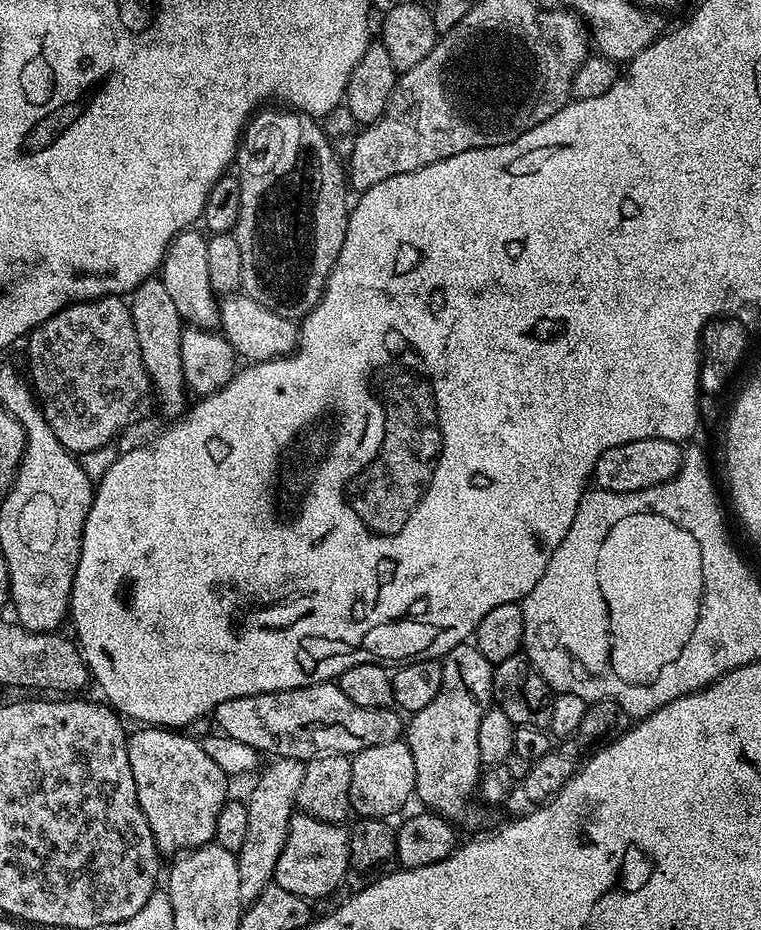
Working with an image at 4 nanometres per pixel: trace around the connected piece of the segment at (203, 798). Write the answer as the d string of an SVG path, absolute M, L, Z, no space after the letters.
M140 726L137 727L137 732L134 731L129 735L128 738L128 753L130 754L130 770L134 770L134 786L138 790L138 806L142 806L142 814L146 814L146 822L150 822L150 830L154 834L154 842L158 846L158 850L162 854L168 854L168 852L176 852L175 854L183 854L193 848L200 848L203 844L211 844L213 843L215 834L216 834L216 823L218 822L218 810L222 810L222 806L224 805L224 801L229 799L230 792L228 792L228 782L230 782L229 777L224 774L224 772L219 768L218 763L214 762L213 758L210 758L206 751L203 750L200 745L199 739L193 738L183 731L180 730L169 730L164 726Z

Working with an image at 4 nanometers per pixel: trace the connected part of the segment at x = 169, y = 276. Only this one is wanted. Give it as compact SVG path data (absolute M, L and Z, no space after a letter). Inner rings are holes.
M185 230L172 239L172 244L164 256L164 262L158 269L159 279L163 280L178 314L189 325L196 328L215 329L220 322L220 306L217 293L210 282L210 262L206 246L208 236L203 231Z

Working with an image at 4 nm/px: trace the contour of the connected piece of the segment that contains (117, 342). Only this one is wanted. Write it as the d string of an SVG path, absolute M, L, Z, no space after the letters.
M100 296L96 300L68 304L32 329L26 343L31 387L38 397L46 422L50 422L50 430L54 430L58 442L62 442L70 453L83 454L111 445L111 440L123 428L130 427L132 420L139 418L148 400L150 404L152 381L142 362L131 307L121 297Z

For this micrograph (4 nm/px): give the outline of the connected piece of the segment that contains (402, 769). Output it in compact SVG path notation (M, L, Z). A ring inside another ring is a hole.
M403 739L370 746L355 753L351 761L350 802L357 817L391 818L408 799L413 799L416 791L414 754L410 754L410 746Z

